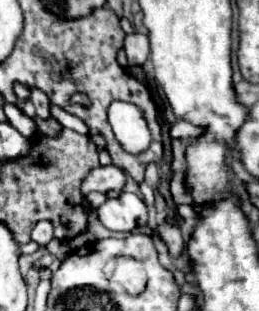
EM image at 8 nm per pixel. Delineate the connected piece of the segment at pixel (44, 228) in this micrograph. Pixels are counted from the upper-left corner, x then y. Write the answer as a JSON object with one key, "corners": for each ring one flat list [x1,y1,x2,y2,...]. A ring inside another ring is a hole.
{"corners":[[39,221,31,233,31,241,35,241,37,245,47,245,53,239,53,227,47,221]]}

